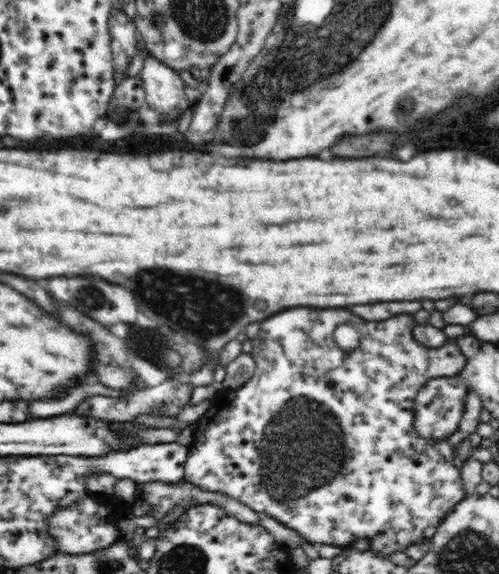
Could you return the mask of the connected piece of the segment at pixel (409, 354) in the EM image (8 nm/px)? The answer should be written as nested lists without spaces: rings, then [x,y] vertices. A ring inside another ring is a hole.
[[[295,307],[295,309],[263,319],[260,322],[258,335],[252,340],[252,352],[250,353],[256,364],[255,374],[245,385],[227,392],[212,408],[209,408],[209,413],[202,419],[201,435],[197,435],[199,441],[195,441],[188,448],[184,479],[205,491],[218,491],[228,495],[253,509],[257,514],[265,514],[265,516],[276,519],[285,527],[301,534],[307,542],[316,545],[325,544],[349,548],[369,541],[370,545],[362,546],[373,550],[375,554],[388,557],[395,552],[405,552],[410,545],[428,542],[437,531],[437,527],[441,525],[441,521],[454,511],[461,499],[466,497],[460,471],[453,459],[455,459],[455,449],[459,447],[459,443],[469,438],[471,433],[475,433],[477,425],[481,422],[483,404],[474,391],[469,391],[465,399],[461,423],[453,435],[449,435],[443,441],[423,439],[417,435],[414,426],[414,399],[419,390],[429,380],[457,377],[465,368],[466,359],[454,340],[449,340],[435,349],[421,345],[413,337],[413,321],[415,319],[411,315],[397,315],[387,321],[365,321],[345,309],[309,309],[309,307]],[[343,323],[353,325],[359,333],[367,335],[359,339],[359,347],[353,351],[343,351],[333,339],[333,331]]]

